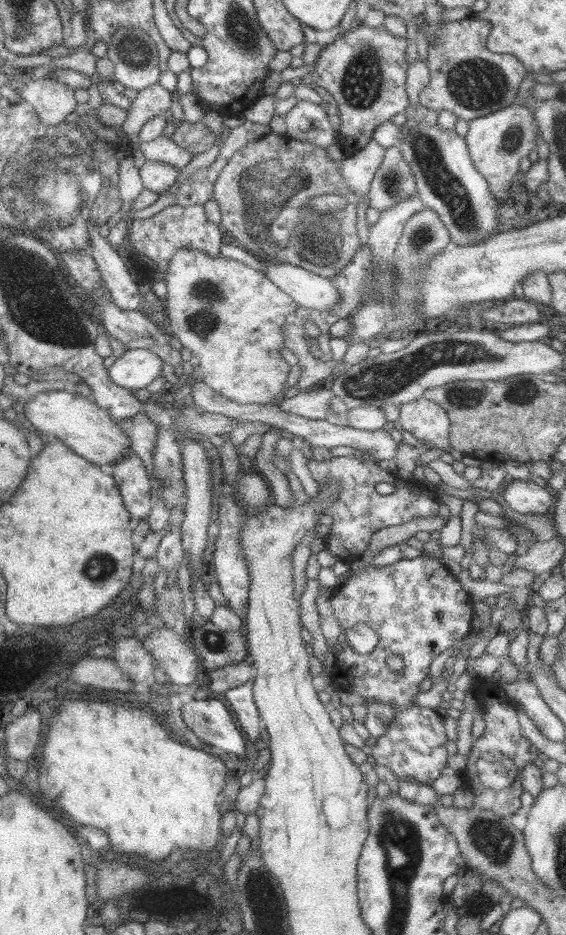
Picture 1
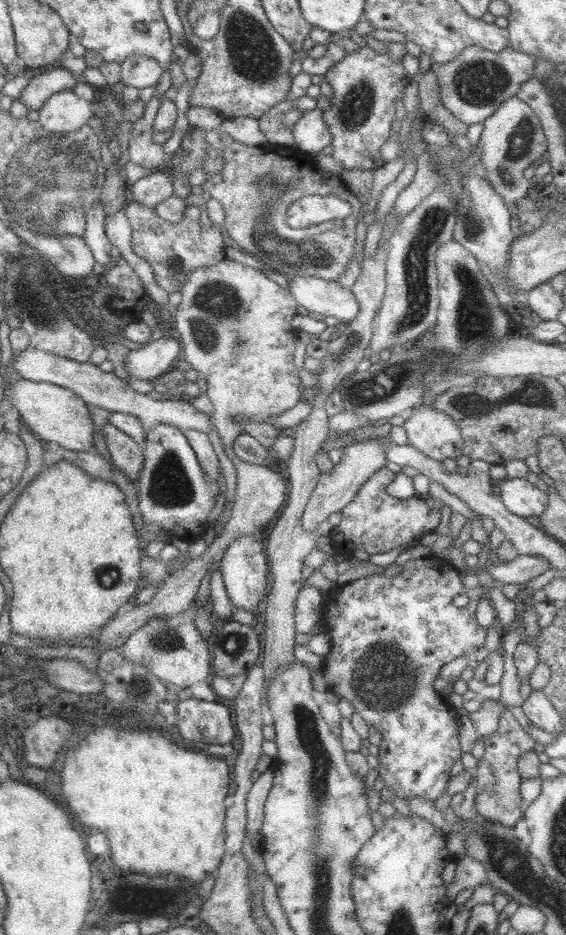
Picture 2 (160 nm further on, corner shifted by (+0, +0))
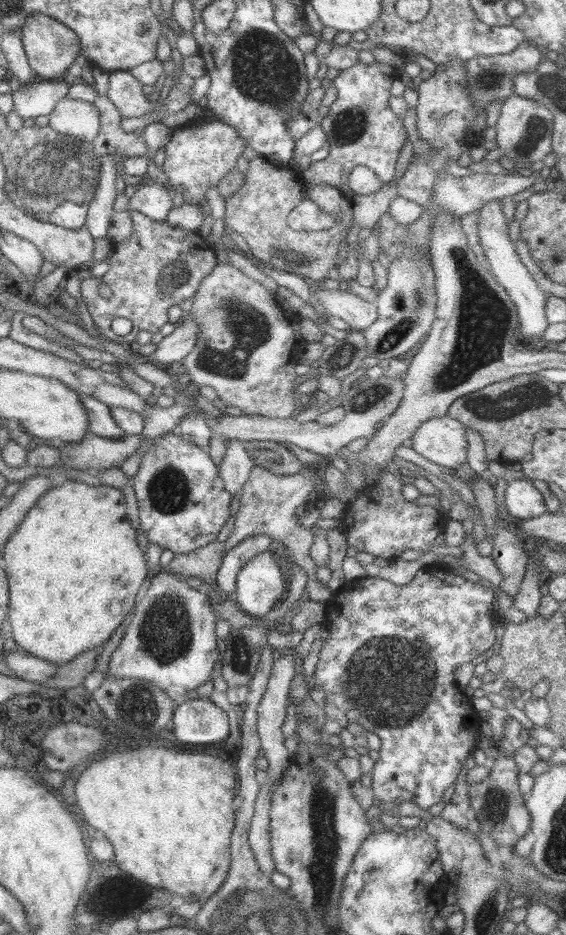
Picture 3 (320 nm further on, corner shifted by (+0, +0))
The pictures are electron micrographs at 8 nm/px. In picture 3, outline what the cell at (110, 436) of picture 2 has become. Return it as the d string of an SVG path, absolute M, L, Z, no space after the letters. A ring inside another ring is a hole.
M81 395L80 399L87 415L87 434L94 434L105 440L119 440L125 436L115 424L106 404L87 395Z

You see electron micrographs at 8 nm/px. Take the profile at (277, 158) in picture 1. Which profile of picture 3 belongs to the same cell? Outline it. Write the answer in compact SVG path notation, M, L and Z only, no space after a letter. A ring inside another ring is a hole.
M258 156L248 162L239 191L225 197L224 202L224 224L243 238L254 256L253 260L278 272L296 274L308 283L318 284L324 278L333 276L338 266L336 255L340 250L339 244L345 241L346 226L352 217L349 199L335 187L316 184L306 188L301 179L293 179L285 167ZM303 197L309 197L325 214L337 214L338 223L325 231L297 232L289 228L287 215Z

